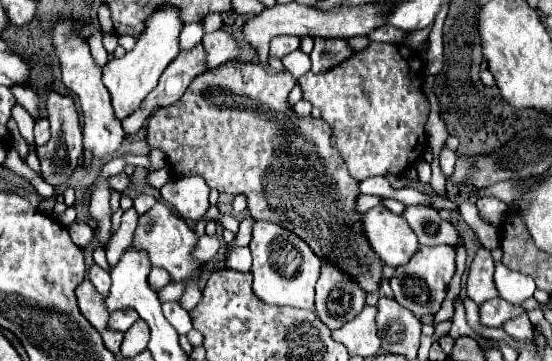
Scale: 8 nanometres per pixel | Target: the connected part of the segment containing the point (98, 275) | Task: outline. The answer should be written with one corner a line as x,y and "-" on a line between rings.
98,264
90,266
90,282
94,284
94,288
106,298
110,292
110,274
106,270
102,270

